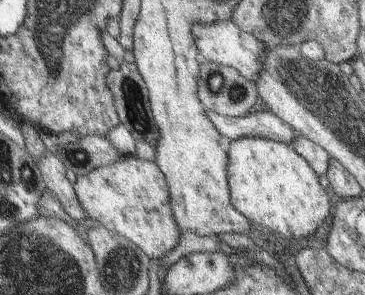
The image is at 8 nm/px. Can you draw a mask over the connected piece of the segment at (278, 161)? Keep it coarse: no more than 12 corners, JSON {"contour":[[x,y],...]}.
{"contour":[[228,141],[230,203],[281,238],[329,216],[289,144]]}

